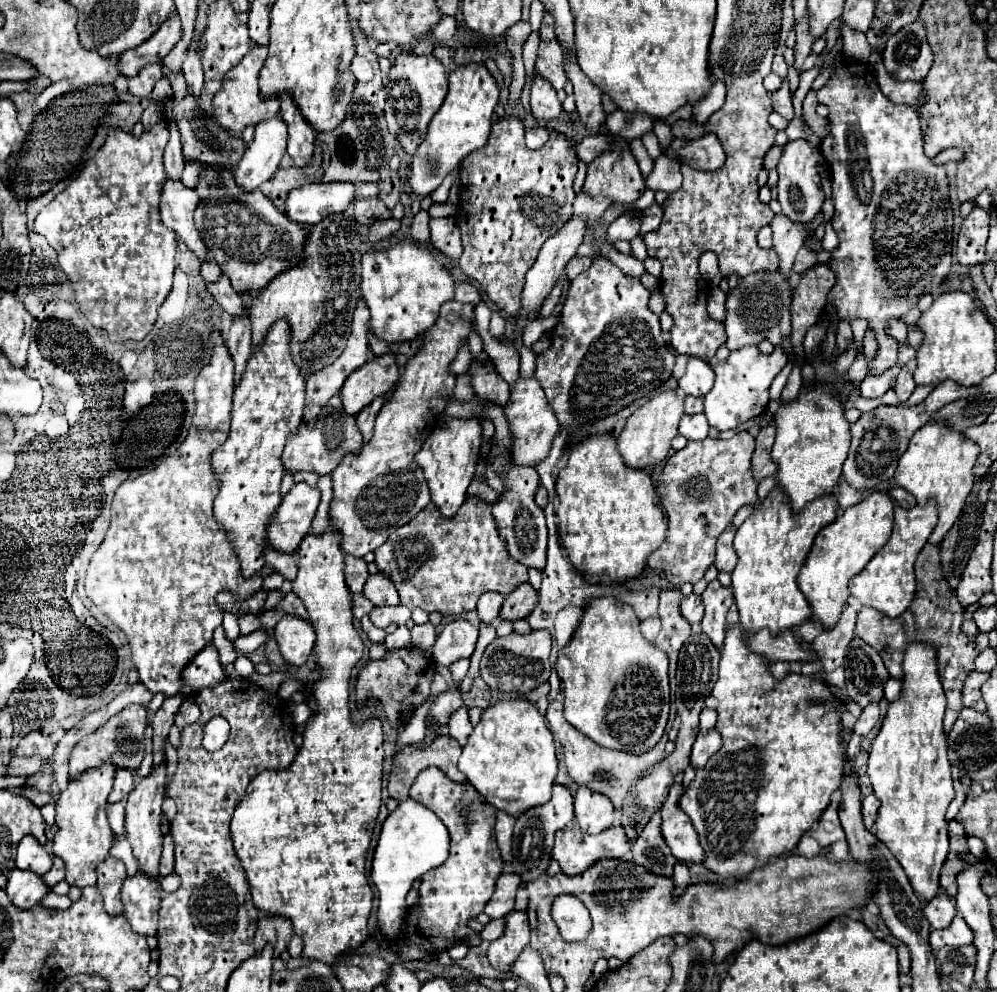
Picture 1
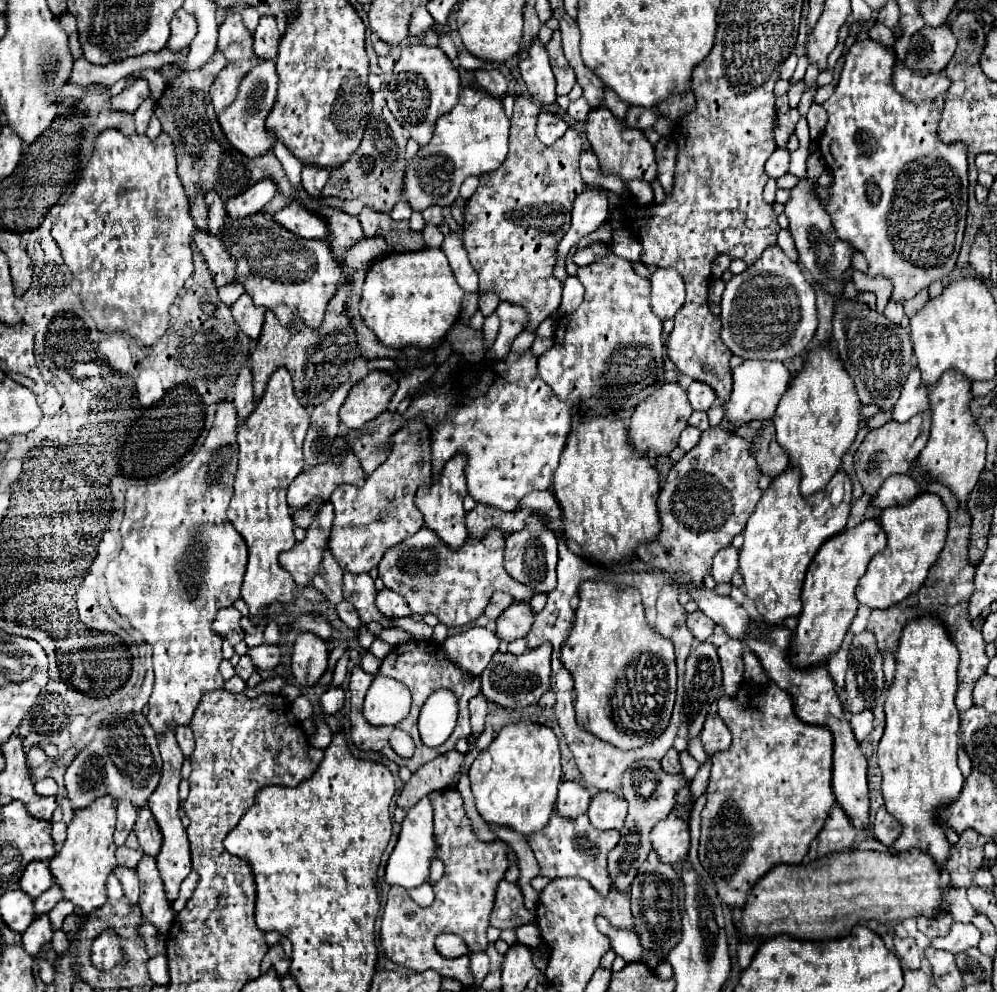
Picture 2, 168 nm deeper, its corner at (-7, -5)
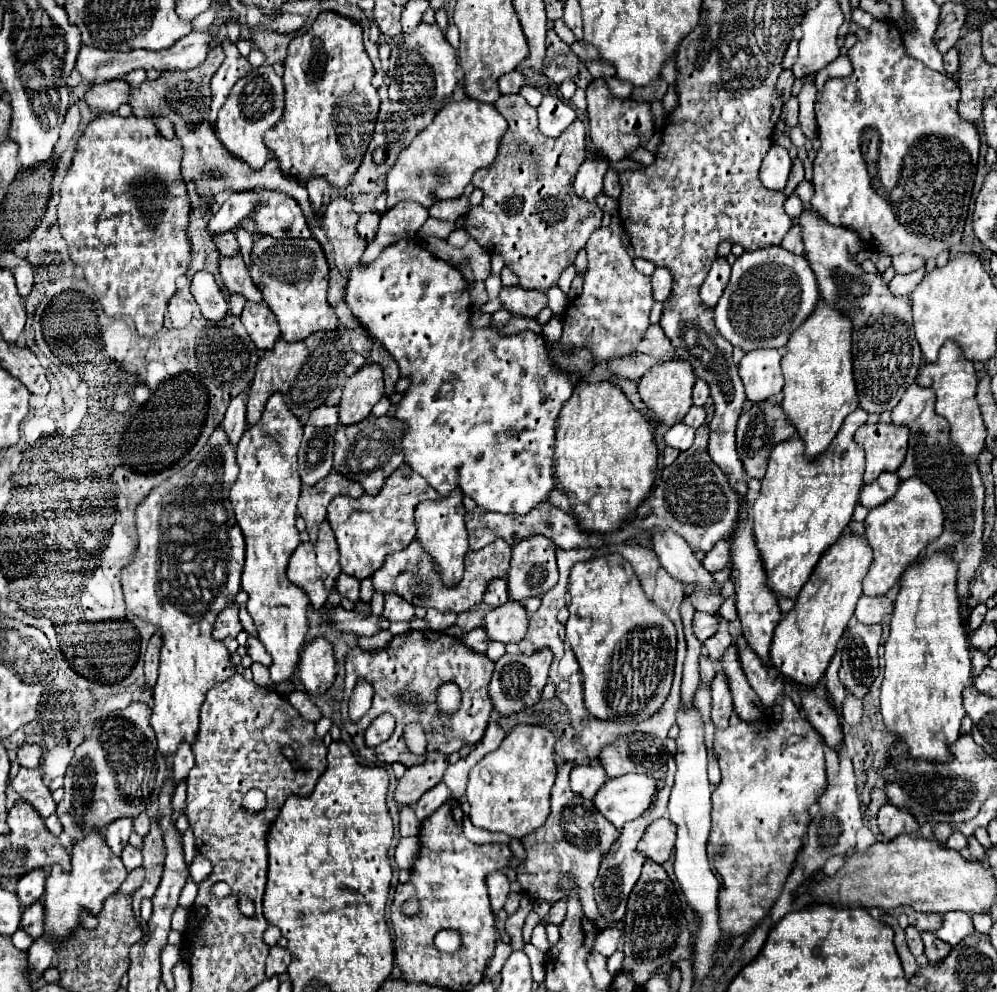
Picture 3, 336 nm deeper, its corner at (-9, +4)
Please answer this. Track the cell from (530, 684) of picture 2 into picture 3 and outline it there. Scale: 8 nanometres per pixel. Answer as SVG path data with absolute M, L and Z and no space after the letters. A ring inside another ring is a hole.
M549 648L537 650L531 656L527 656L527 654L503 654L495 662L493 678L489 682L489 696L491 696L493 708L499 714L513 714L513 712L519 712L519 710L525 710L529 706L537 704L541 698L541 690L547 682L551 658L553 658L553 654Z

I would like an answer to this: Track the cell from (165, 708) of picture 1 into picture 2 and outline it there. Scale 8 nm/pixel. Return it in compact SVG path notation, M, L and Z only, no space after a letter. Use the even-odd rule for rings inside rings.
M169 731L165 733L165 737L159 739L159 751L161 751L161 757L163 757L163 775L161 775L161 781L159 781L159 787L155 789L155 793L149 797L149 811L153 813L159 829L161 829L161 835L163 835L163 843L161 843L161 851L157 853L157 867L161 871L161 877L163 877L163 885L165 885L165 893L167 893L167 901L173 903L179 895L179 885L181 881L189 875L191 871L191 855L189 855L189 841L187 841L187 831L185 827L181 825L181 817L179 817L179 795L177 795L177 789L179 789L179 773L181 773L181 765L183 765L183 753L175 741L175 733Z

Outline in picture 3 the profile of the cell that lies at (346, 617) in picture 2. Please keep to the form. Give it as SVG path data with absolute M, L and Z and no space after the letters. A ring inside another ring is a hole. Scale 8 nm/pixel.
M281 392L273 394L271 400L267 400L261 420L249 426L237 444L237 464L241 472L231 486L233 512L247 544L241 588L249 594L247 610L257 626L259 640L273 658L273 664L269 666L273 684L292 679L309 626L309 598L305 590L301 586L295 586L285 574L291 552L301 544L299 530L295 528L297 500L301 490L297 466L301 436L301 420L289 410Z

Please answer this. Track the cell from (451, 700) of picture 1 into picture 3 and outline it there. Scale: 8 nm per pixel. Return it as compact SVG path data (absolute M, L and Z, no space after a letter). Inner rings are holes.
M409 630L405 634L395 636L387 648L371 654L361 650L359 646L353 648L347 654L347 674L345 674L345 696L341 702L341 714L343 714L343 726L345 730L351 734L359 754L363 758L367 758L369 762L385 762L385 764L393 764L393 762L403 762L405 766L415 766L421 764L425 760L425 756L417 756L413 752L407 750L405 738L403 738L403 730L407 724L419 722L425 730L427 736L427 752L457 752L465 742L469 744L477 744L485 732L485 726L491 718L493 712L493 704L489 700L487 694L487 684L491 680L491 672L493 672L493 662L487 656L477 656L475 652L471 652L469 648L465 648L465 644L459 638L447 636L445 632L437 632L437 630ZM359 680L367 680L371 682L375 694L373 694L373 704L369 708L369 712L357 722L353 724L349 720L347 714L347 702L353 694L353 688ZM443 682L455 682L461 692L463 692L463 700L461 700L461 714L451 716L451 720L439 720L439 716L435 714L435 704L433 704L433 696L439 684ZM383 712L391 712L395 716L395 732L389 740L385 740L381 746L369 748L363 742L363 732L365 728Z

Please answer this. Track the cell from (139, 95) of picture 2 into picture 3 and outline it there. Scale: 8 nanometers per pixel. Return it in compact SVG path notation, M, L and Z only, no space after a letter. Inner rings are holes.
M109 80L95 84L87 94L85 100L91 110L95 112L111 112L115 114L121 104L131 100L133 88L125 80Z

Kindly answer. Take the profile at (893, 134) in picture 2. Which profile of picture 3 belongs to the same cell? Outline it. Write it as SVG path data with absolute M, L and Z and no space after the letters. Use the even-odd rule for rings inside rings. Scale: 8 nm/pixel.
M873 22L869 32L871 34L867 40L859 40L859 42L855 42L853 48L849 48L849 60L853 64L853 74L847 78L829 78L825 82L823 94L817 96L815 116L817 116L817 134L819 134L821 148L813 162L815 196L811 198L811 206L833 226L847 226L847 228L855 230L879 254L895 256L895 254L913 252L923 258L937 258L943 250L953 250L961 242L965 216L967 216L967 208L969 208L969 200L971 200L971 190L973 190L973 182L975 182L975 172L977 172L977 158L979 158L979 144L981 144L979 134L977 134L975 124L961 120L957 114L957 102L959 102L957 82L941 72L927 68L923 62L907 56L899 30L895 28L893 22Z

